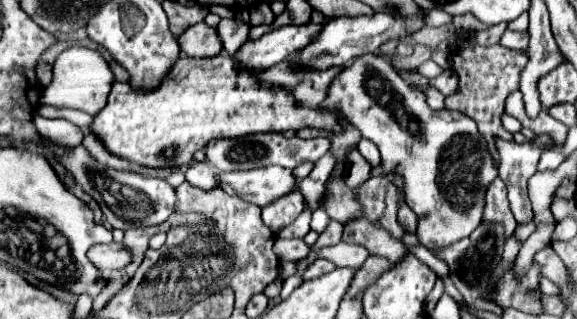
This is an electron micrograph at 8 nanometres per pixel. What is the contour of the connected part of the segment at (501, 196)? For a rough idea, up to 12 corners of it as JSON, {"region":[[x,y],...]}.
{"region":[[496,179],[486,193],[486,221],[500,221],[506,237],[516,229],[506,185]]}

